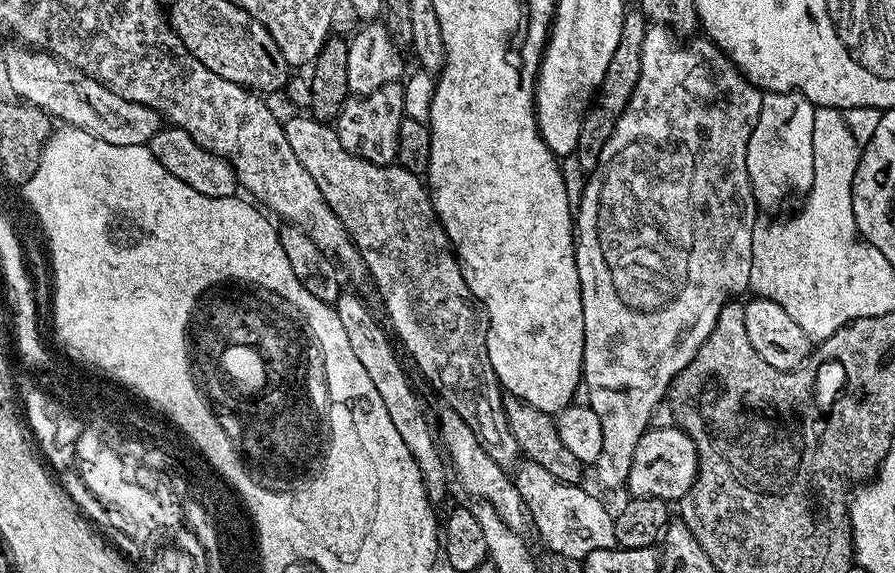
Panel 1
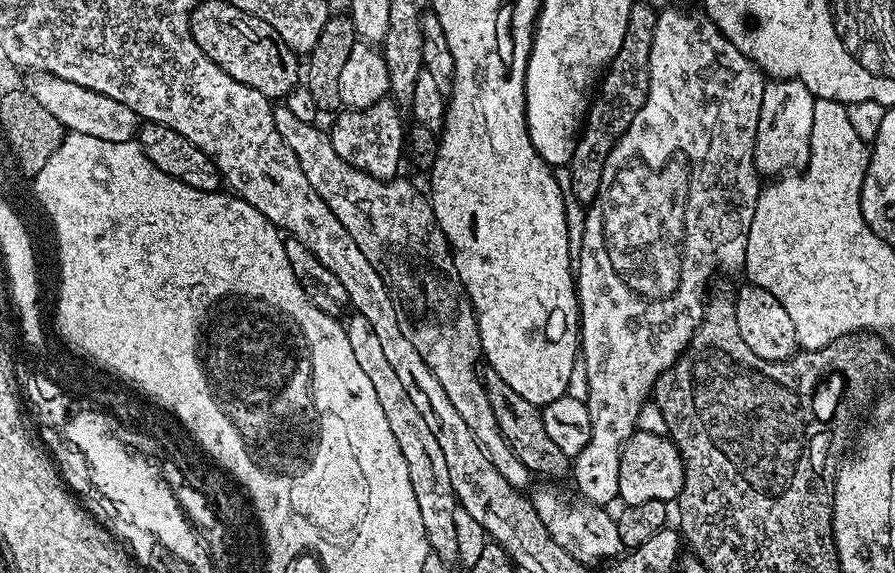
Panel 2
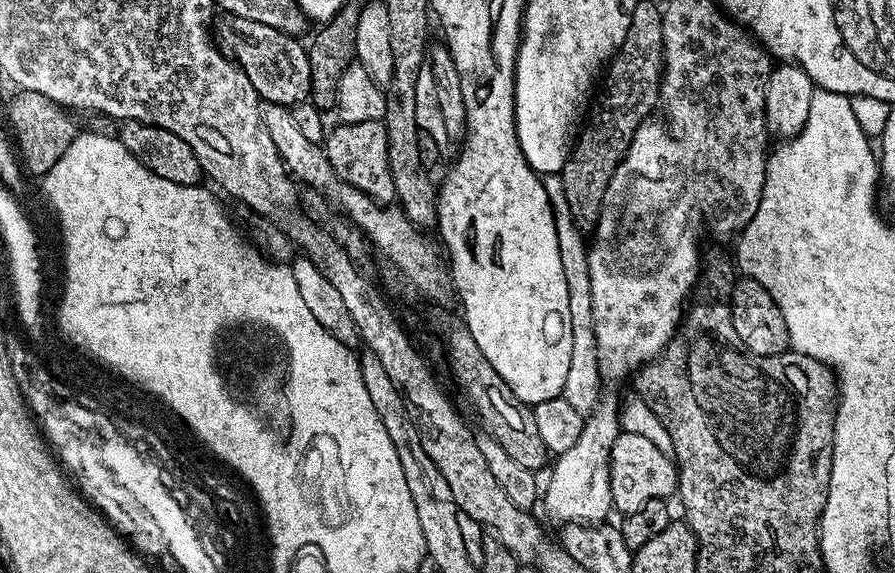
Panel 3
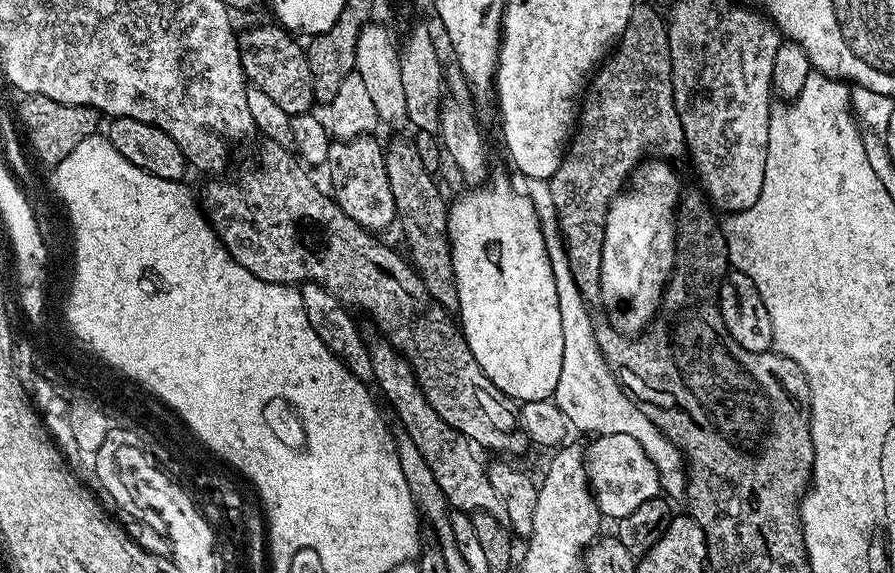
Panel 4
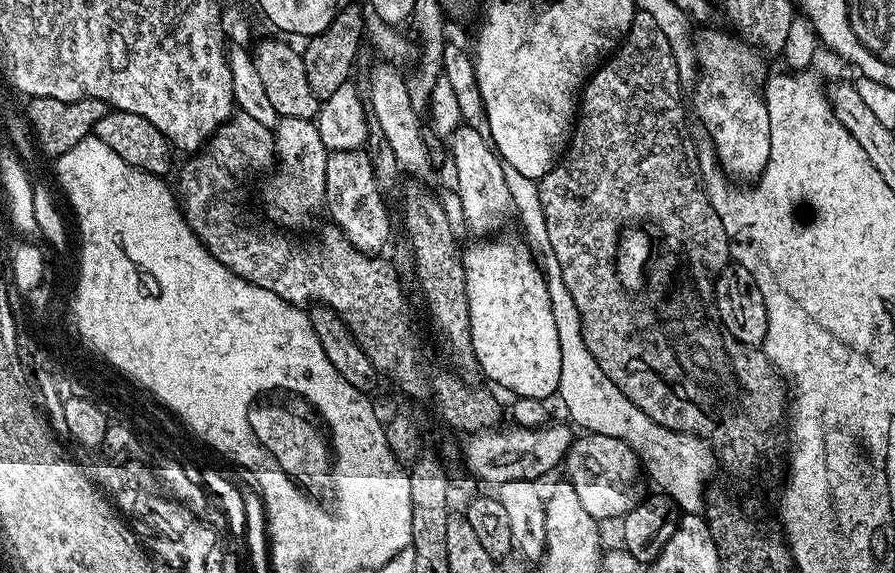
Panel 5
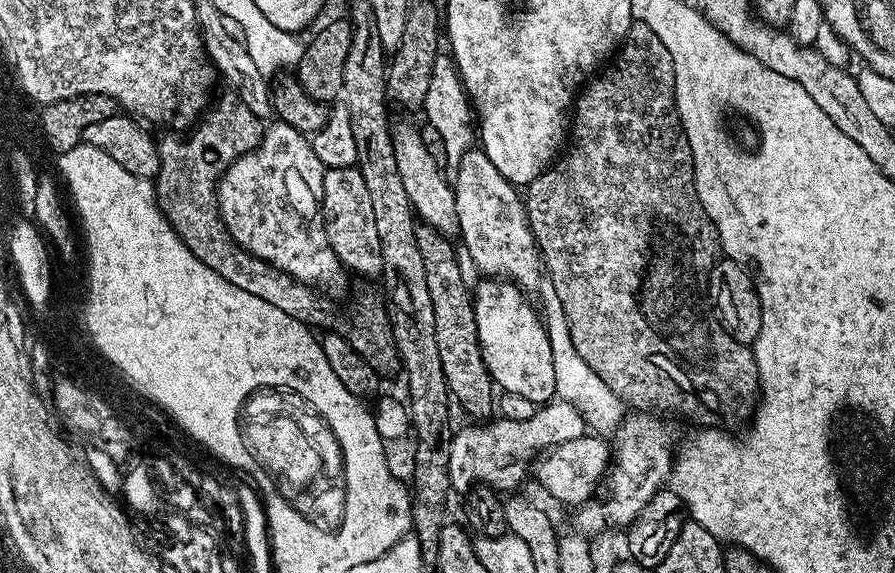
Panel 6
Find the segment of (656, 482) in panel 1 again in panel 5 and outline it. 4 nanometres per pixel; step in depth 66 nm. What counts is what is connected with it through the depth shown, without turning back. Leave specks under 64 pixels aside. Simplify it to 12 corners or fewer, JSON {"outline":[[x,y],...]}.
{"outline":[[577,435],[562,472],[597,521],[642,499],[625,440]]}

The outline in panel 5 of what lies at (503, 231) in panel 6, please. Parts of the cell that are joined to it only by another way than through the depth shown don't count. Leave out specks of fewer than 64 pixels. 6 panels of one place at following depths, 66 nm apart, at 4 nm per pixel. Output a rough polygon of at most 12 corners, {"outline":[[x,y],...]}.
{"outline":[[466,123],[450,160],[464,220],[488,238],[513,211],[501,159]]}

